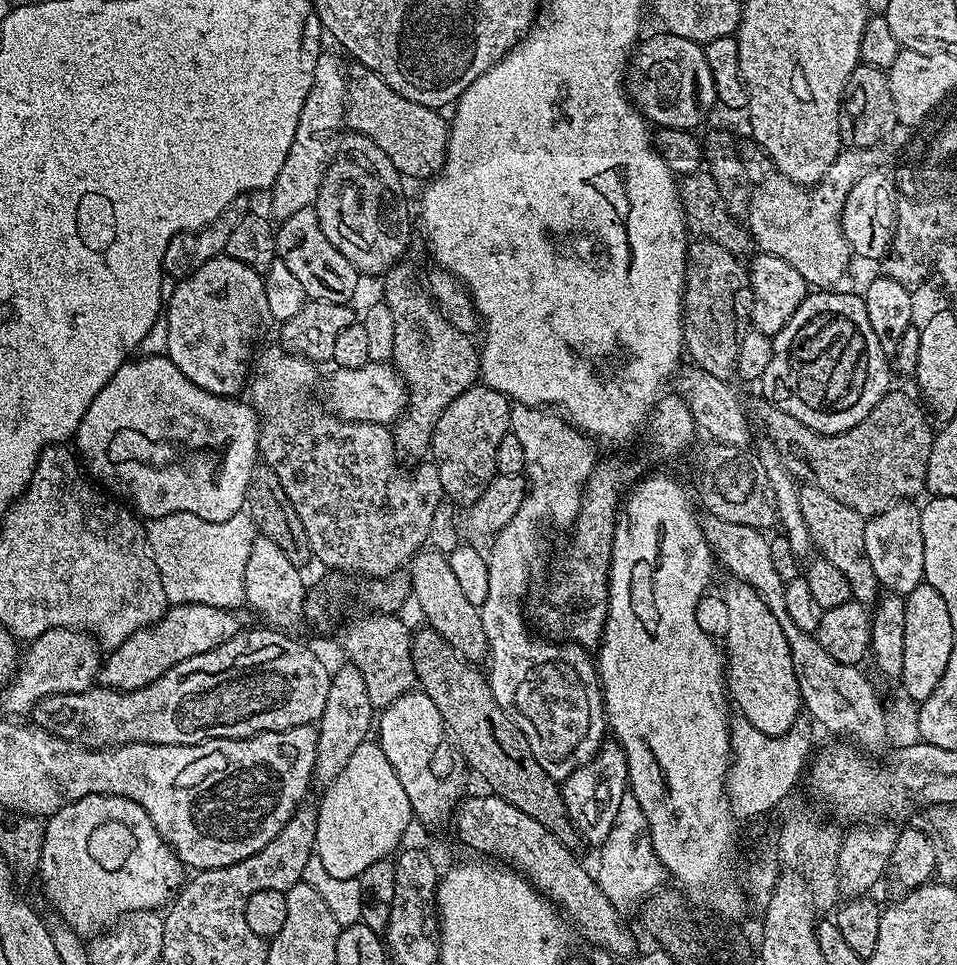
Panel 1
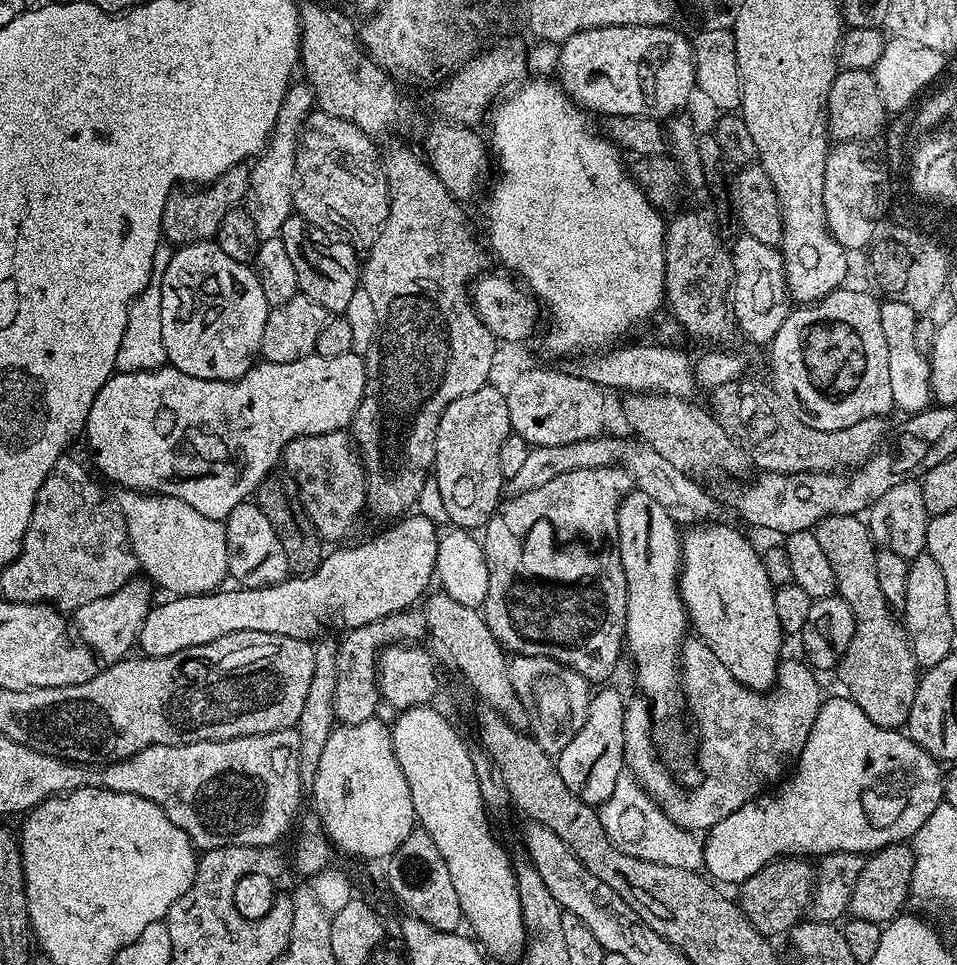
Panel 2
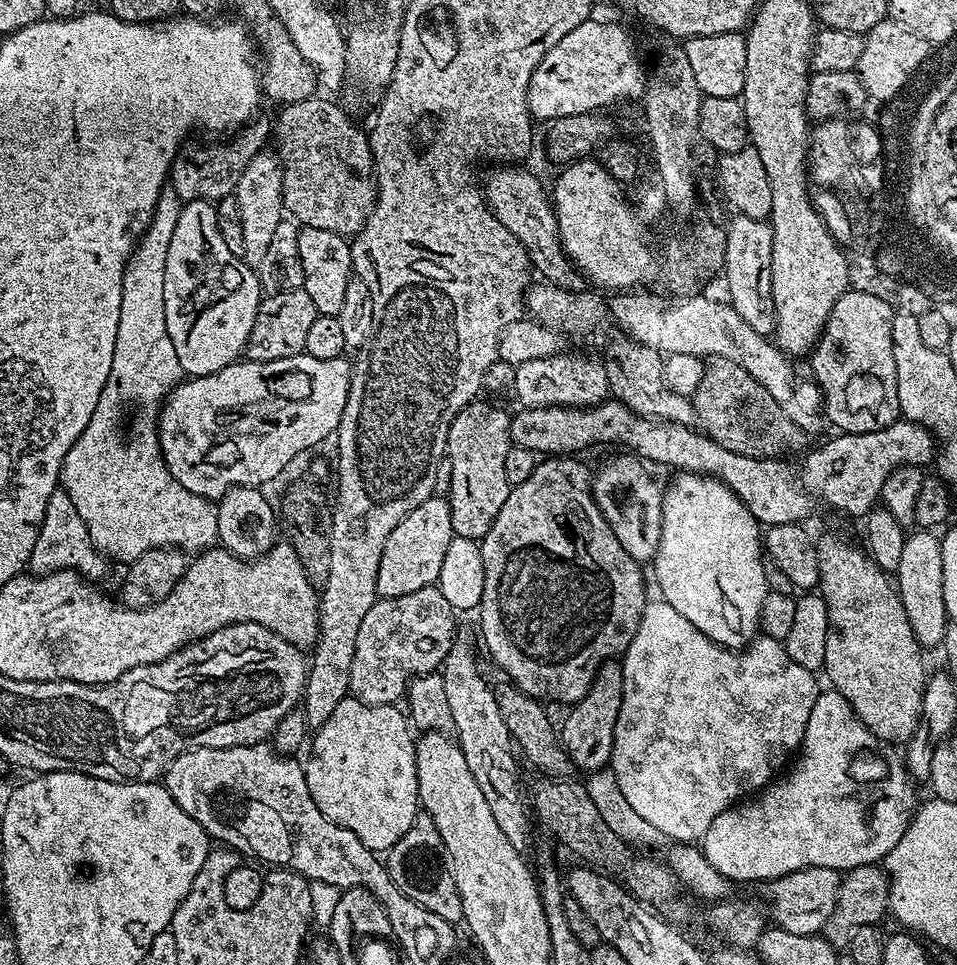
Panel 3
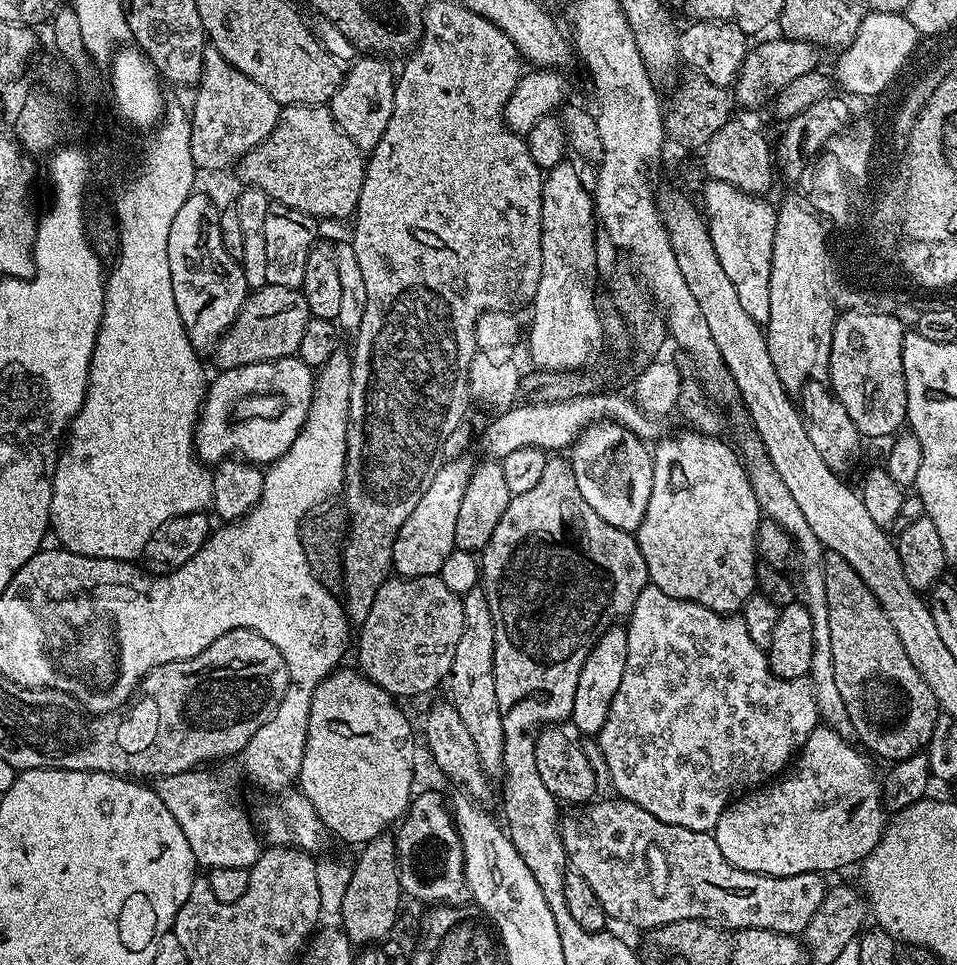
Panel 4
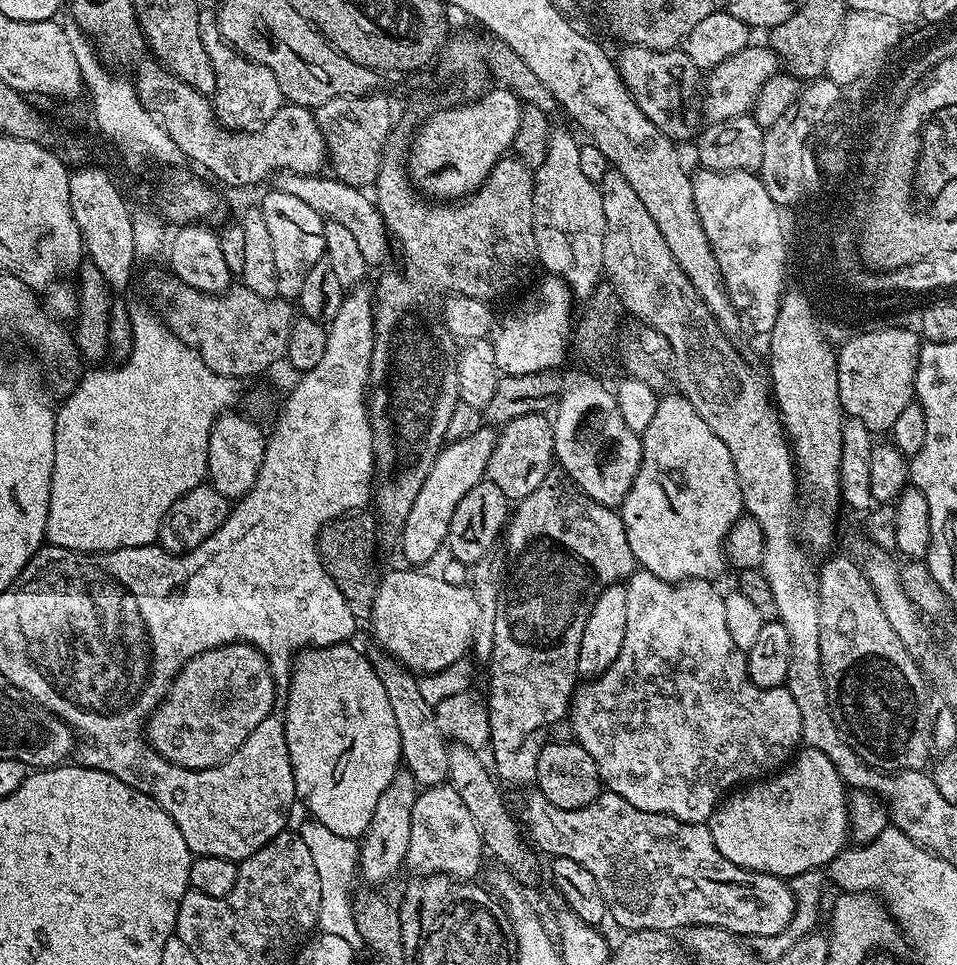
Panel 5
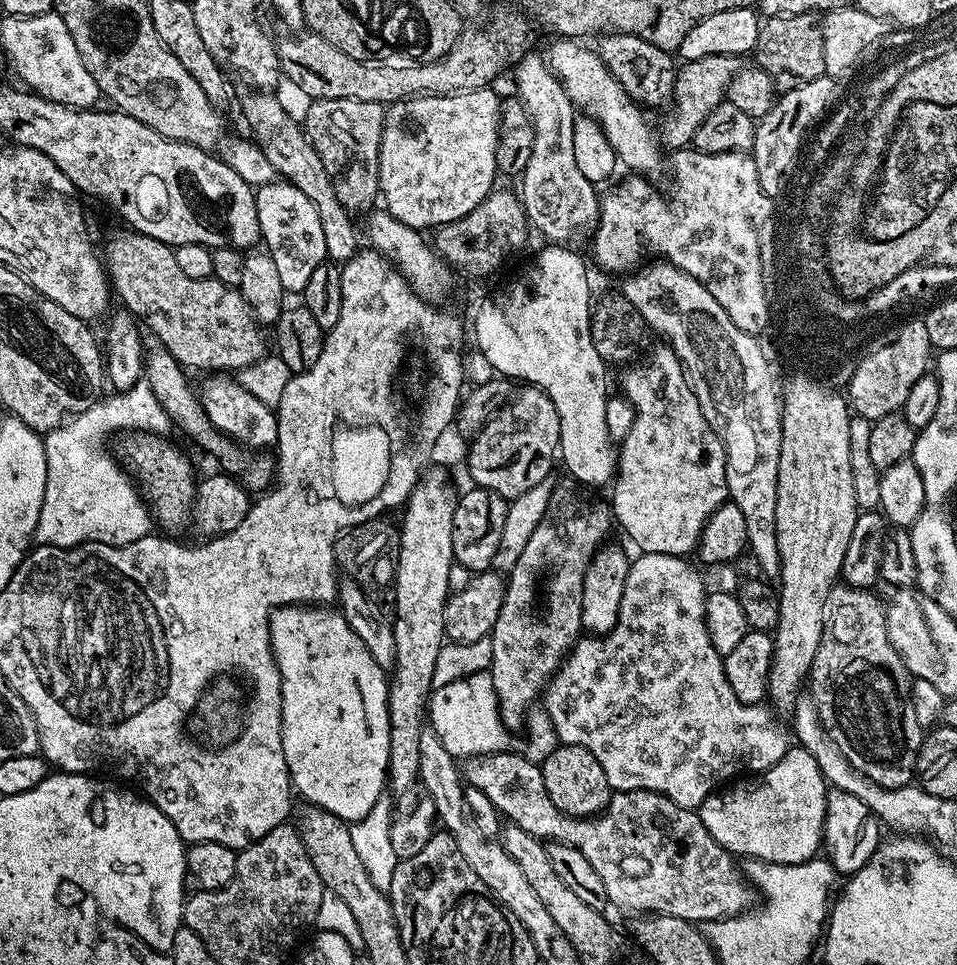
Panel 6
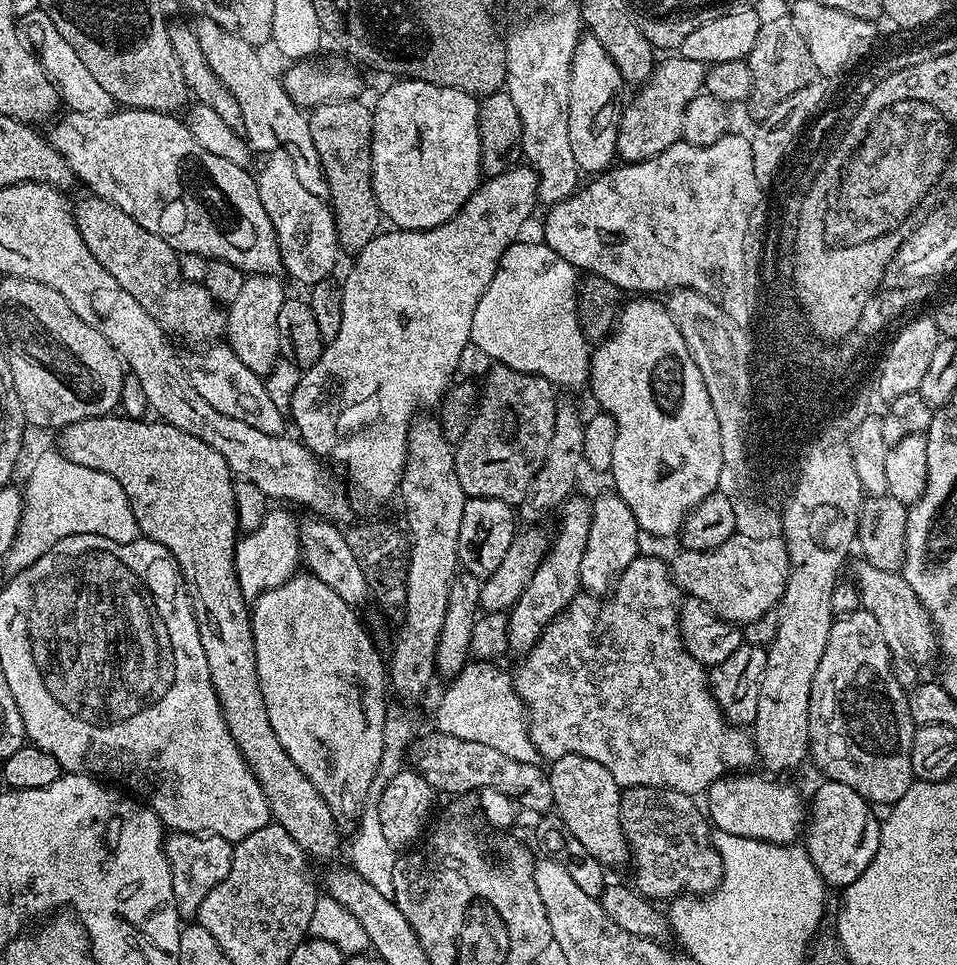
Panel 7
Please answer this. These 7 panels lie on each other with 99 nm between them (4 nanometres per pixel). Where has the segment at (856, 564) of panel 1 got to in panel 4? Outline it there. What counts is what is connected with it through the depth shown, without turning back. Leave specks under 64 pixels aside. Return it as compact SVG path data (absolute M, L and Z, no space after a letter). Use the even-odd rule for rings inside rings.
M825 551L824 581L834 686L842 694L848 724L856 731L855 739L873 757L881 756L887 762L908 760L933 739L938 717L934 694L920 672L914 670L910 658L906 658L906 650L902 650L890 618L886 618L874 594L870 594L866 582L858 578L854 566L846 558Z

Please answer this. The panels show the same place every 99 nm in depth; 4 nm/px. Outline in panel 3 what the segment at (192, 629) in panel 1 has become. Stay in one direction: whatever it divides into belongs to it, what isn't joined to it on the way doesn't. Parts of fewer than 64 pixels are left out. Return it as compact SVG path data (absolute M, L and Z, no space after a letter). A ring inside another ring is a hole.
M433 494L426 502L402 518L382 549L378 563L377 594L380 598L402 598L402 594L414 594L414 590L433 587L442 574L442 561L452 541L450 506L443 495Z

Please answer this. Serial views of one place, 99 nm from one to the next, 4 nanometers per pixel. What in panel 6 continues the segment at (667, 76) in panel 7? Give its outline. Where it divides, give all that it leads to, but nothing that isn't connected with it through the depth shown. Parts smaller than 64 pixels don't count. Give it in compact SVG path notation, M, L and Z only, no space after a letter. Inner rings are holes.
M710 54L710 58L687 61L677 71L670 107L667 109L668 117L664 120L664 136L662 132L662 144L665 149L679 150L691 145L694 134L698 134L698 126L718 105L725 103L730 82L741 67L741 57Z

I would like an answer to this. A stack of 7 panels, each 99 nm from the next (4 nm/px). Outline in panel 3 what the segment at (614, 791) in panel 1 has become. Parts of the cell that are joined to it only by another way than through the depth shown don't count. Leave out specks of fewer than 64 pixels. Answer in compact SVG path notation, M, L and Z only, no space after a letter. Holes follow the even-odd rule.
M608 660L596 671L590 690L577 704L571 705L562 728L562 743L568 757L577 769L591 774L609 767L614 746L614 722L618 722L618 710L622 710L624 670L616 660Z

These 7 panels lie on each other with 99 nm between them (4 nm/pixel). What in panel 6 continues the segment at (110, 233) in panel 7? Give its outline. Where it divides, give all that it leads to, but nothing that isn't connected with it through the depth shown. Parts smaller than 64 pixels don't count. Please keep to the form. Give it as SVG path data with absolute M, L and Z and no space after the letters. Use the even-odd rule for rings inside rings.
M123 231L114 233L112 237L109 235L102 244L102 260L110 277L111 291L120 295L119 303L131 311L147 331L149 328L160 339L157 340L159 347L169 352L181 368L197 368L203 374L236 374L265 356L270 348L269 337L268 340L264 337L265 329L252 315L239 288L226 286L215 278L186 278L186 273L178 267L173 245L158 242L158 238L150 238L141 232Z

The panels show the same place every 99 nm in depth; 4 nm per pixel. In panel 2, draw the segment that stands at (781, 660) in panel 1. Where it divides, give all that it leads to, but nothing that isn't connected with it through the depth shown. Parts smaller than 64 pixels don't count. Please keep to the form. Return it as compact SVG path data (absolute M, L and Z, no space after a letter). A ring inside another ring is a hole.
M705 522L689 527L682 536L682 559L680 562L680 596L688 613L695 635L714 650L718 662L734 674L734 678L753 692L767 692L776 682L776 669L782 659L786 633L778 622L774 610L774 589L770 578L766 578L766 566L761 553L739 532L728 524Z

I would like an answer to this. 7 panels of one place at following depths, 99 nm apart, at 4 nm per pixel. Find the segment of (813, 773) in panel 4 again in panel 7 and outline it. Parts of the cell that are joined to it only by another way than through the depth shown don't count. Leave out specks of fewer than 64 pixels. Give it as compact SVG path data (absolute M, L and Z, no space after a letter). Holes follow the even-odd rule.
M729 774L718 778L708 787L706 793L706 799L708 799L708 808L706 804L706 815L713 825L719 831L725 832L726 834L734 834L735 836L741 836L742 838L754 838L755 840L761 840L762 842L770 842L771 844L790 844L797 839L796 835L801 835L802 829L806 824L806 800L800 797L800 792L792 784L787 784L787 779L784 778L773 778L771 775L763 774L764 776L748 776L752 774Z

